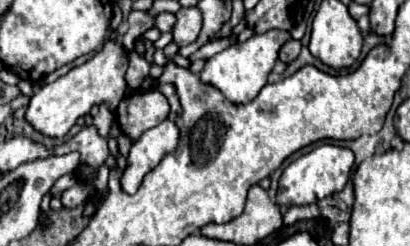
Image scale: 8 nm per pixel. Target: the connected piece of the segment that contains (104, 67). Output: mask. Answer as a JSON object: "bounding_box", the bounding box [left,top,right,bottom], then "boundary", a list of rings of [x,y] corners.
{"bounding_box":[25,38,129,138],"boundary":[[[111,38],[105,40],[101,50],[95,52],[93,58],[71,68],[67,74],[59,76],[55,82],[37,90],[29,102],[25,118],[41,134],[51,136],[51,138],[63,138],[71,130],[71,126],[77,122],[77,118],[87,116],[93,106],[97,106],[101,102],[109,102],[111,110],[115,112],[115,108],[119,106],[119,102],[125,96],[127,66],[129,66],[129,52],[115,40],[111,40]]]}

